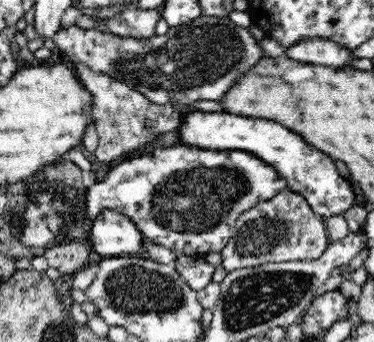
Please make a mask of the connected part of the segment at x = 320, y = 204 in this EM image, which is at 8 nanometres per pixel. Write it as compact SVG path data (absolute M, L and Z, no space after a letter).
M190 112L177 127L181 135L179 144L193 145L200 149L237 149L251 153L272 165L287 182L287 188L305 197L312 211L325 219L343 216L355 204L355 193L350 179L343 178L327 153L309 145L301 135L285 129L275 121L237 117L231 113Z

